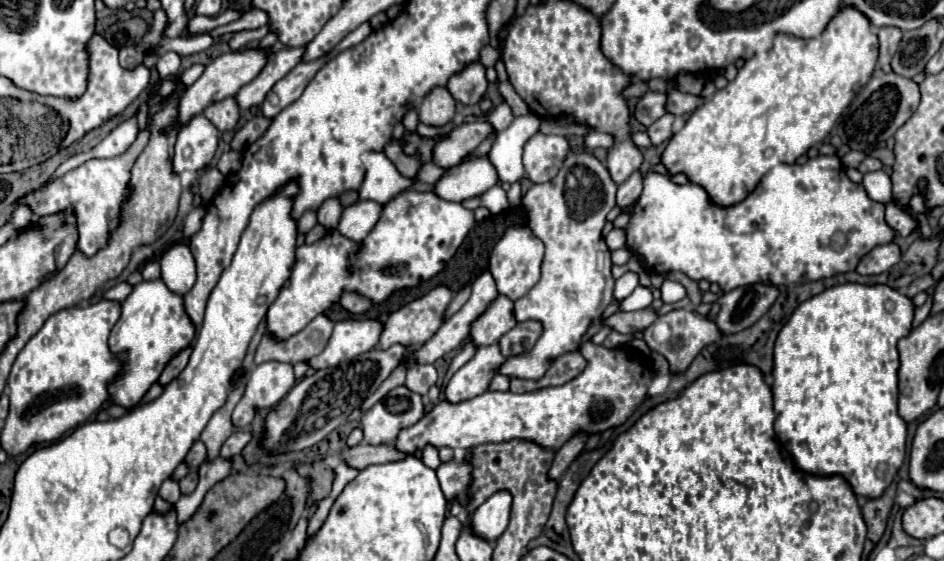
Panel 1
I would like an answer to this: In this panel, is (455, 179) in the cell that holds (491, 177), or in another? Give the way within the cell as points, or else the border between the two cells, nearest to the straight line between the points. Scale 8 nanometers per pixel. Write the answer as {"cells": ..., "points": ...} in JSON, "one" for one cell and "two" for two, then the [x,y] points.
{"cells":"one","points":[[473,177]]}

